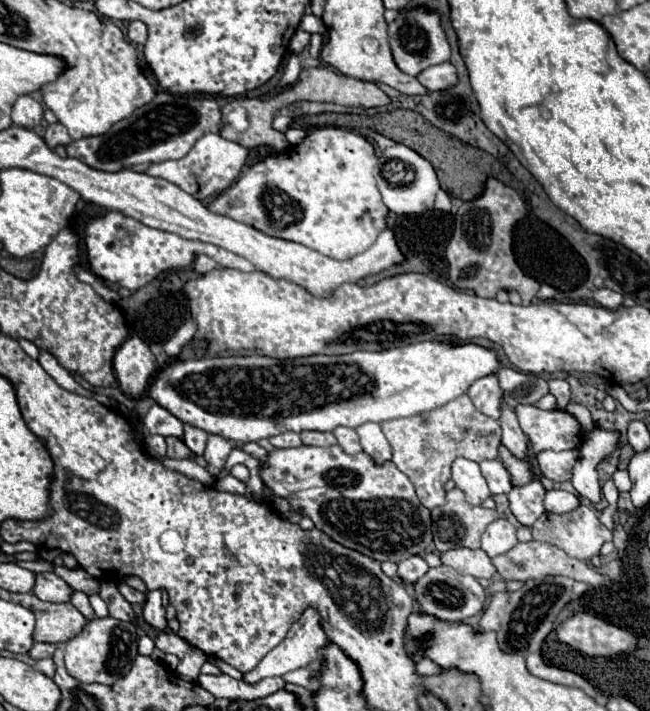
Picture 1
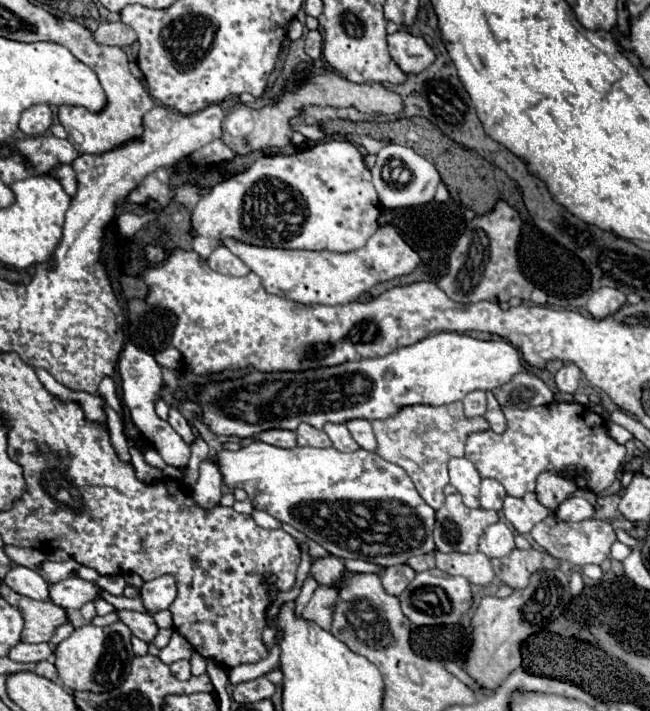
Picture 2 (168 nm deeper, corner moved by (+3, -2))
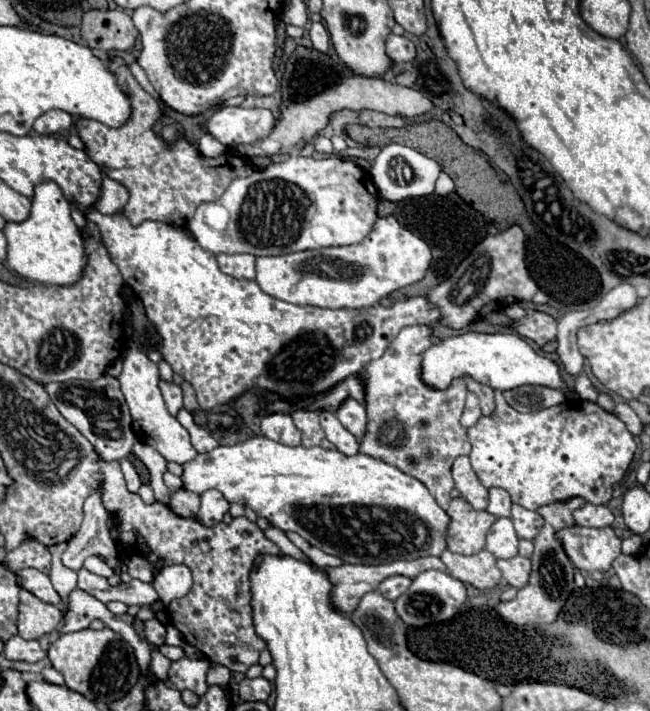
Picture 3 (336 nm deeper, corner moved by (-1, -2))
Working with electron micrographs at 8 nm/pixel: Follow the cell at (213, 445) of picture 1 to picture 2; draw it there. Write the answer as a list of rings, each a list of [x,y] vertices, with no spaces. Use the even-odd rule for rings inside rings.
[[[202,461],[200,465],[200,479],[192,491],[194,501],[210,511],[214,507],[220,505],[220,497],[222,497],[222,479],[220,479],[220,471],[212,461]]]

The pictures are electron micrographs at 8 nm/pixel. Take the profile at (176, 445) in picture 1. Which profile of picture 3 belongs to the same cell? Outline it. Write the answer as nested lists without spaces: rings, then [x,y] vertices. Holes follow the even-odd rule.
[[[130,347],[124,355],[124,369],[118,377],[120,381],[120,389],[124,393],[124,399],[130,407],[132,413],[132,427],[138,435],[138,439],[150,447],[154,447],[166,461],[174,461],[174,463],[188,463],[192,461],[198,453],[190,443],[190,435],[188,431],[176,421],[176,417],[172,417],[164,405],[164,397],[162,391],[158,387],[160,383],[160,375],[158,375],[158,365],[152,363],[148,359],[146,353],[142,353],[138,347]]]

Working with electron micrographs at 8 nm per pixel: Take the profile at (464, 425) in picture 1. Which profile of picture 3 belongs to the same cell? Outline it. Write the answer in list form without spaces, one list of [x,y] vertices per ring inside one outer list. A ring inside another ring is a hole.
[[[426,325],[404,327],[388,345],[386,353],[362,369],[360,377],[366,385],[368,427],[360,441],[360,451],[384,459],[406,475],[416,477],[428,487],[438,505],[448,509],[454,487],[450,467],[456,457],[470,455],[470,441],[466,429],[460,425],[468,389],[462,379],[452,381],[446,391],[430,389],[420,381],[420,353],[432,345],[430,337],[432,329]]]

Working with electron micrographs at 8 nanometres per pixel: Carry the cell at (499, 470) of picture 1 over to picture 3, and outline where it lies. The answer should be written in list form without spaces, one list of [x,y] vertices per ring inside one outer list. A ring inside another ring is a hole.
[[[492,487],[490,489],[490,499],[488,499],[488,507],[486,511],[496,515],[496,517],[510,517],[510,495],[504,491],[504,489],[498,489],[498,487]]]

